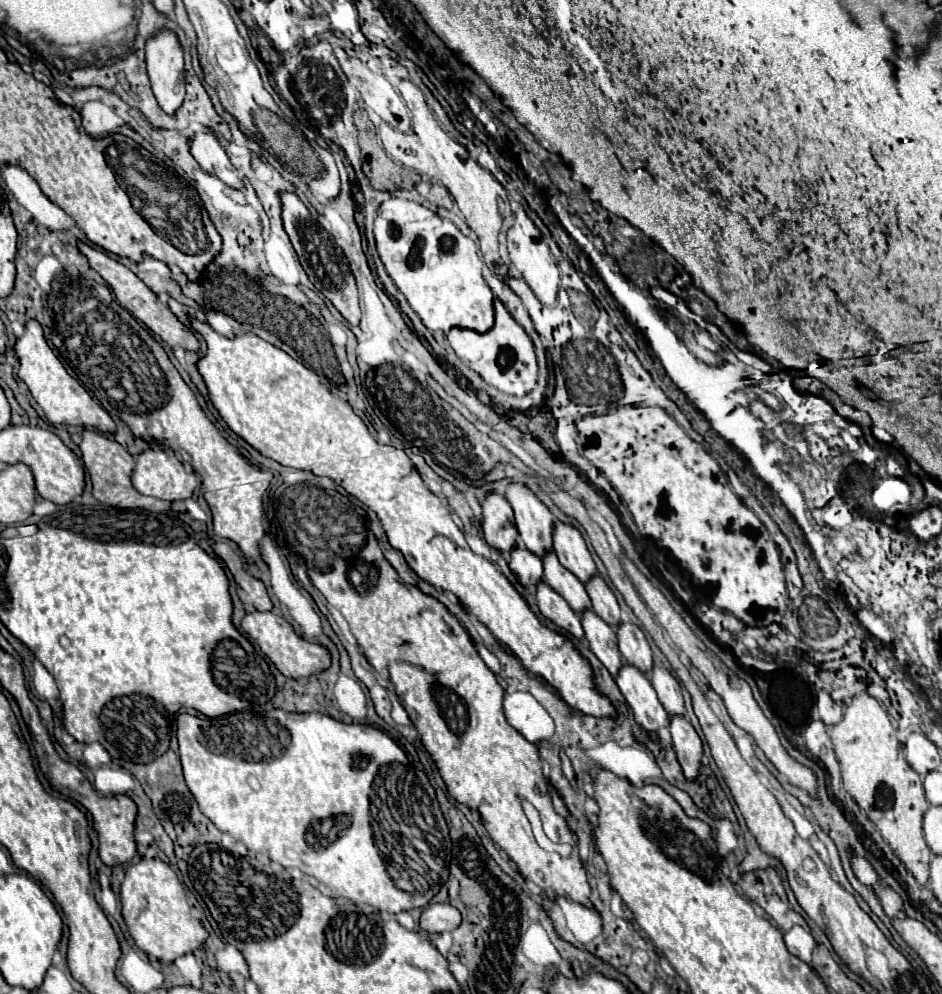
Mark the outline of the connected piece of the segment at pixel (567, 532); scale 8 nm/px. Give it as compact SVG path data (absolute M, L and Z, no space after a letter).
M554 520L554 552L564 568L568 568L582 582L588 582L596 574L596 564L584 544L582 534L572 524Z

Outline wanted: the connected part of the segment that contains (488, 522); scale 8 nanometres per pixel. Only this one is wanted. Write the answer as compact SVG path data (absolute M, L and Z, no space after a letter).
M490 490L482 500L482 532L484 540L500 552L512 550L518 544L514 512L496 490Z

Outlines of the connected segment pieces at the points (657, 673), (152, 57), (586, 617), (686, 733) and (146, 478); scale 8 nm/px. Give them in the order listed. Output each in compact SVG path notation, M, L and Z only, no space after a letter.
M660 664L652 666L650 682L658 694L658 700L662 702L662 706L668 714L682 714L684 712L684 700L682 700L680 684L664 666L660 666Z
M160 28L146 40L146 64L160 108L172 114L176 108L180 108L186 94L182 46L174 30Z
M584 610L580 614L580 620L582 620L584 636L588 640L590 650L608 668L608 672L612 676L616 676L616 672L622 666L622 656L618 650L618 640L616 640L614 628L608 626L604 620L600 620L600 616L596 616L592 610Z
M670 716L670 736L674 744L676 758L688 780L694 780L702 760L702 740L684 716Z
M148 448L136 458L132 484L140 494L172 502L190 498L200 486L200 478L188 472L176 456Z

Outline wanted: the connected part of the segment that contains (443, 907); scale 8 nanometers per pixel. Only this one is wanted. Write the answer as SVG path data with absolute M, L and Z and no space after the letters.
M428 904L420 916L420 928L426 932L450 932L460 924L460 910L452 908L452 904Z

